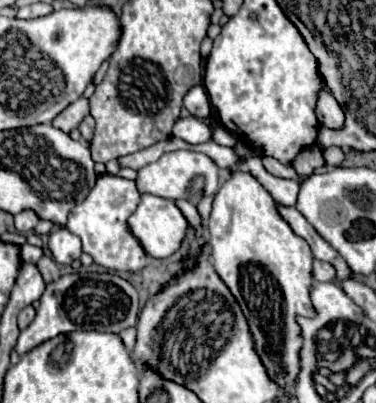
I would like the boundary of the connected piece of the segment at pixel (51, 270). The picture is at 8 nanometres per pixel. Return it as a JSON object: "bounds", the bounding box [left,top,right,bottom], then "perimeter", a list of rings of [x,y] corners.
{"bounds":[38,256,60,282],"perimeter":[[[42,256],[40,260],[38,260],[38,270],[40,270],[40,274],[42,274],[42,278],[44,278],[44,282],[54,282],[54,280],[58,280],[60,278],[60,270],[58,270],[58,264],[52,260],[52,258],[48,258],[48,256]]]}

